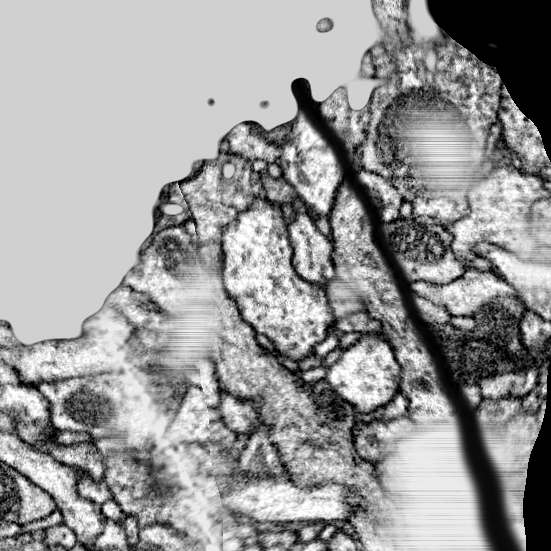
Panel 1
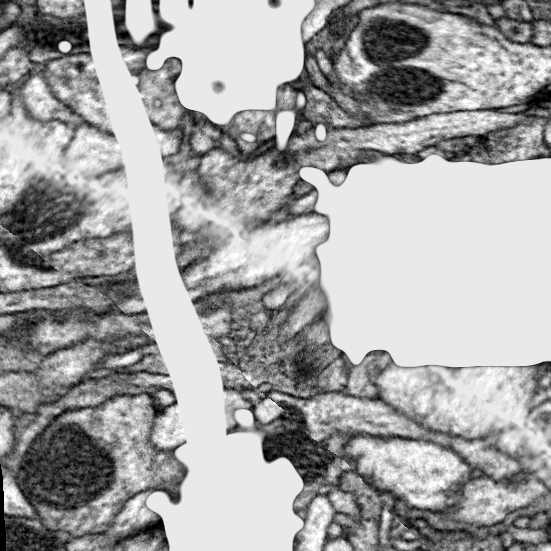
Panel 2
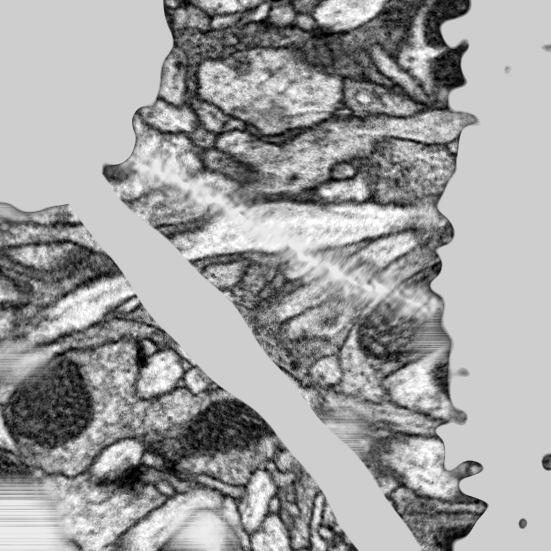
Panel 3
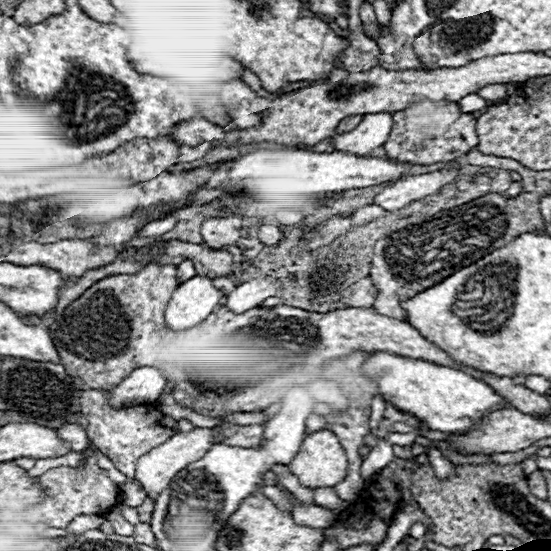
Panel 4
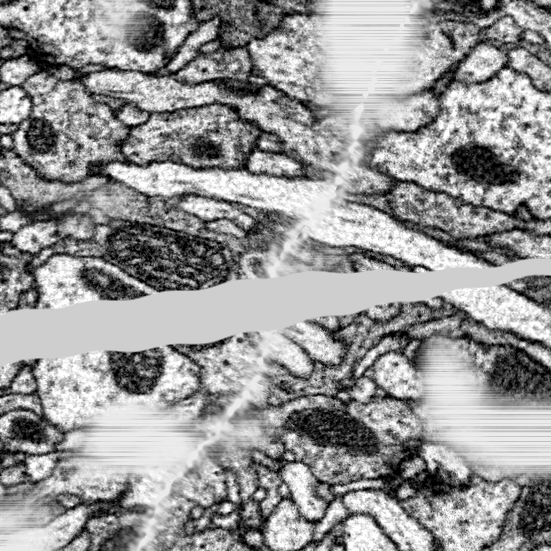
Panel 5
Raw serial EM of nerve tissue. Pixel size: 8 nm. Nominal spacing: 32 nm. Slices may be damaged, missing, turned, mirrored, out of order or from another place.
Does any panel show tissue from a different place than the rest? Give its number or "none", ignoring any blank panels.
1

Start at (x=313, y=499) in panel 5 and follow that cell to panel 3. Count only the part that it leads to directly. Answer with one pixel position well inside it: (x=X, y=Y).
(x=251, y=511)

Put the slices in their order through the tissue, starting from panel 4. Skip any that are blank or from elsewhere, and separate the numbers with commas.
4, 2, 3, 5

